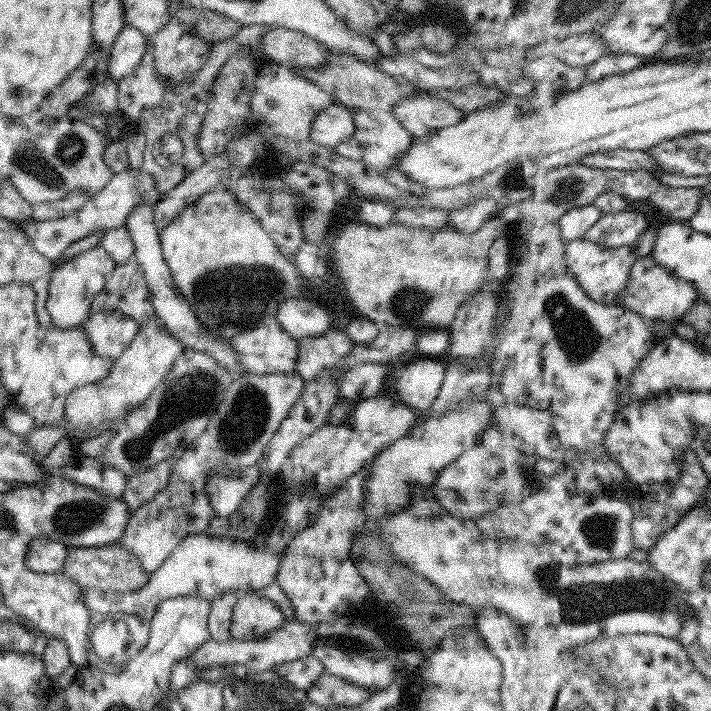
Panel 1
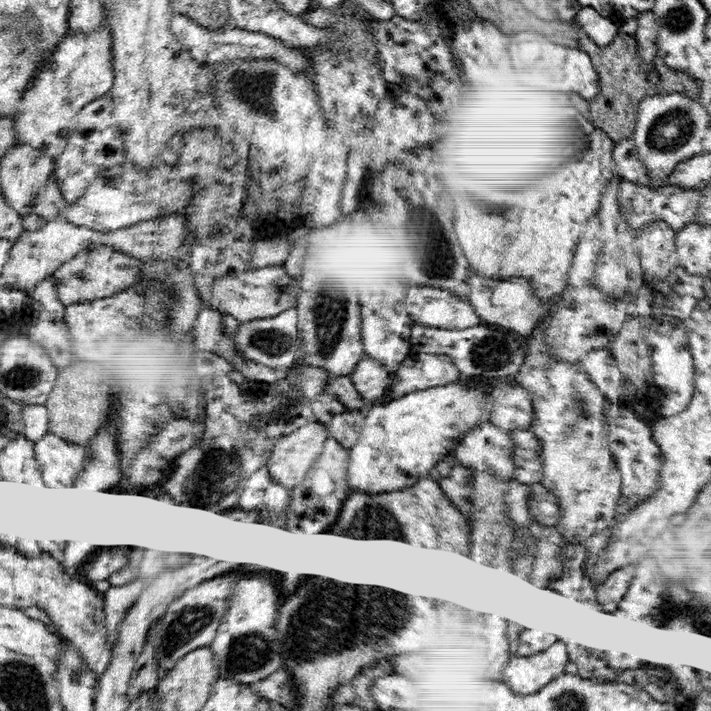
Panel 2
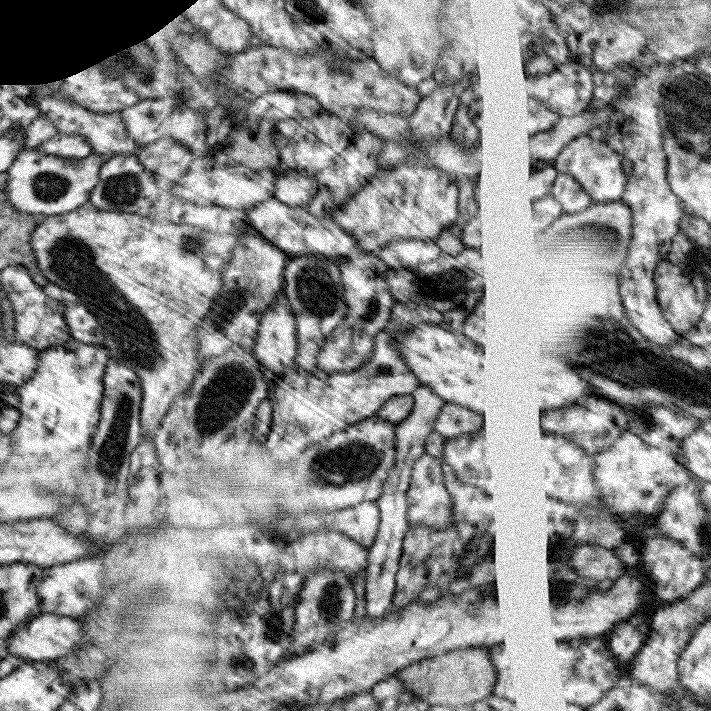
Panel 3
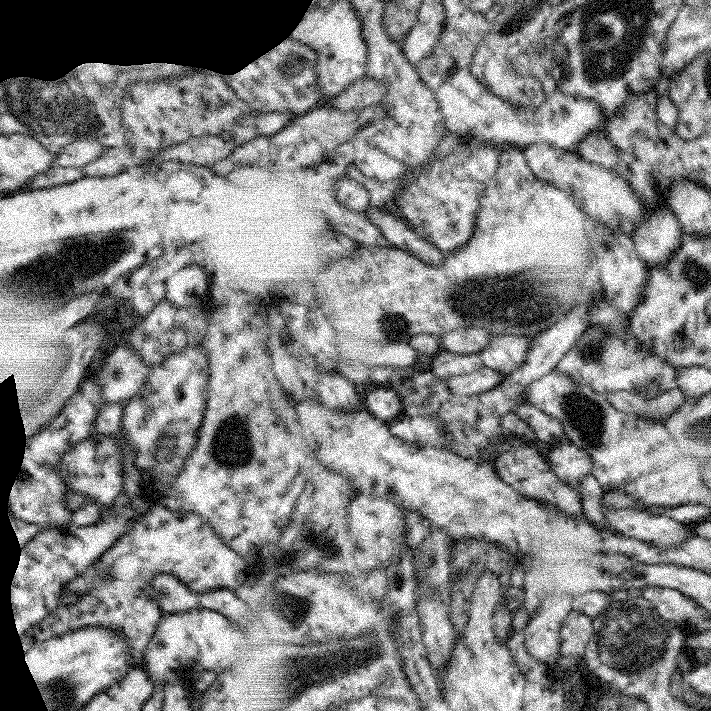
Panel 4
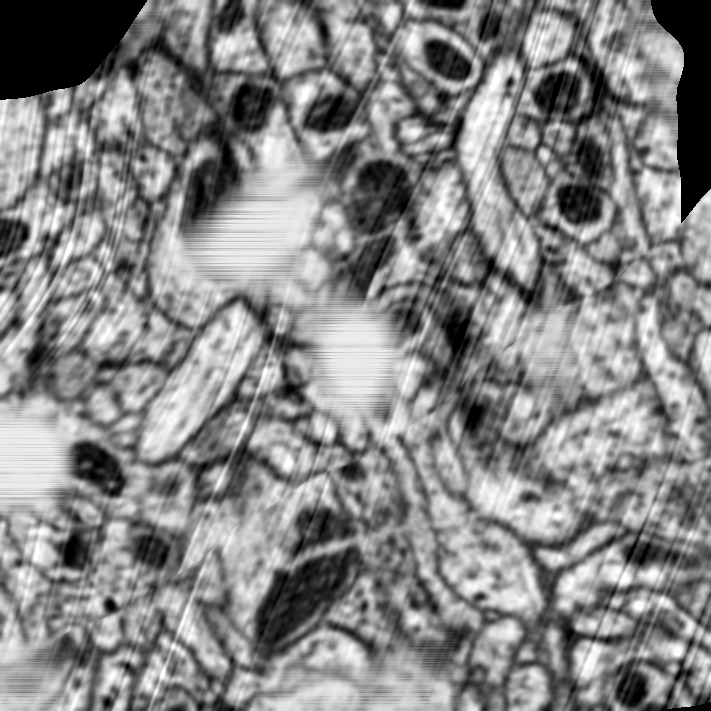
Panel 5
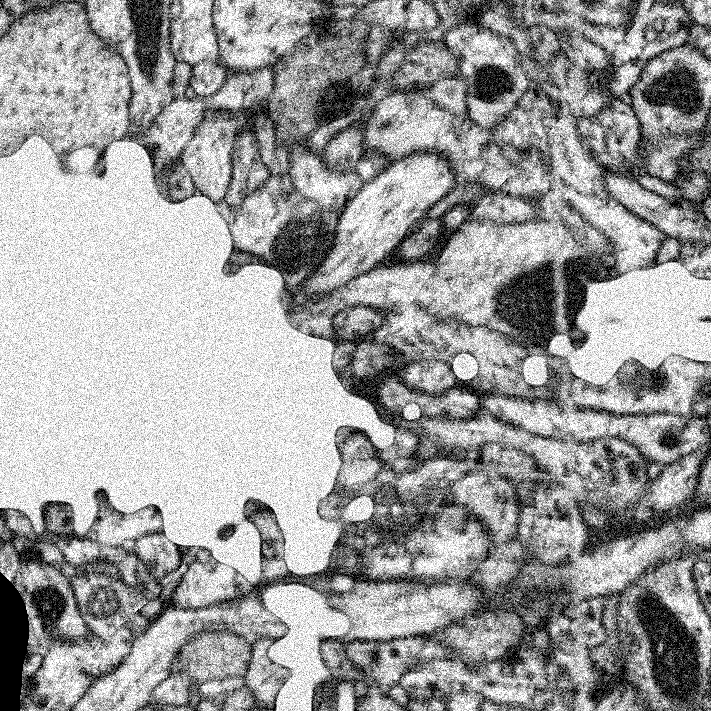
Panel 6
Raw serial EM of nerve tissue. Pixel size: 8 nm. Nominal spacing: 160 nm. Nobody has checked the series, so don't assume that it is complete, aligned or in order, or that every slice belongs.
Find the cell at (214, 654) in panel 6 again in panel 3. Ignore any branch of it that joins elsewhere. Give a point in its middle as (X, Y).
(462, 678)

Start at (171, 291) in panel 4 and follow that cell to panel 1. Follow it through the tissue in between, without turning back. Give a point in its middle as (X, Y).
(576, 223)

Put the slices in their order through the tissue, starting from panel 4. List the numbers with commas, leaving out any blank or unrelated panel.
4, 1, 6, 5, 2, 3

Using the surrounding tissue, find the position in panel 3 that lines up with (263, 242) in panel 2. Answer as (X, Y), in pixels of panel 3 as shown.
(273, 574)

